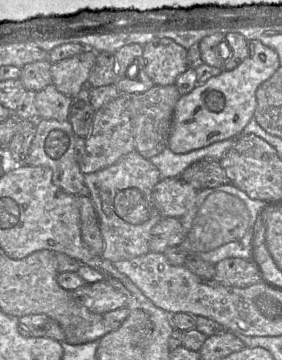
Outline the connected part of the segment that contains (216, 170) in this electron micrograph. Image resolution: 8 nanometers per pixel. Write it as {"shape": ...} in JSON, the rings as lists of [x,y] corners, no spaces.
{"shape":[[[210,158],[192,163],[181,173],[179,178],[198,191],[229,183],[226,172],[219,161]]]}

